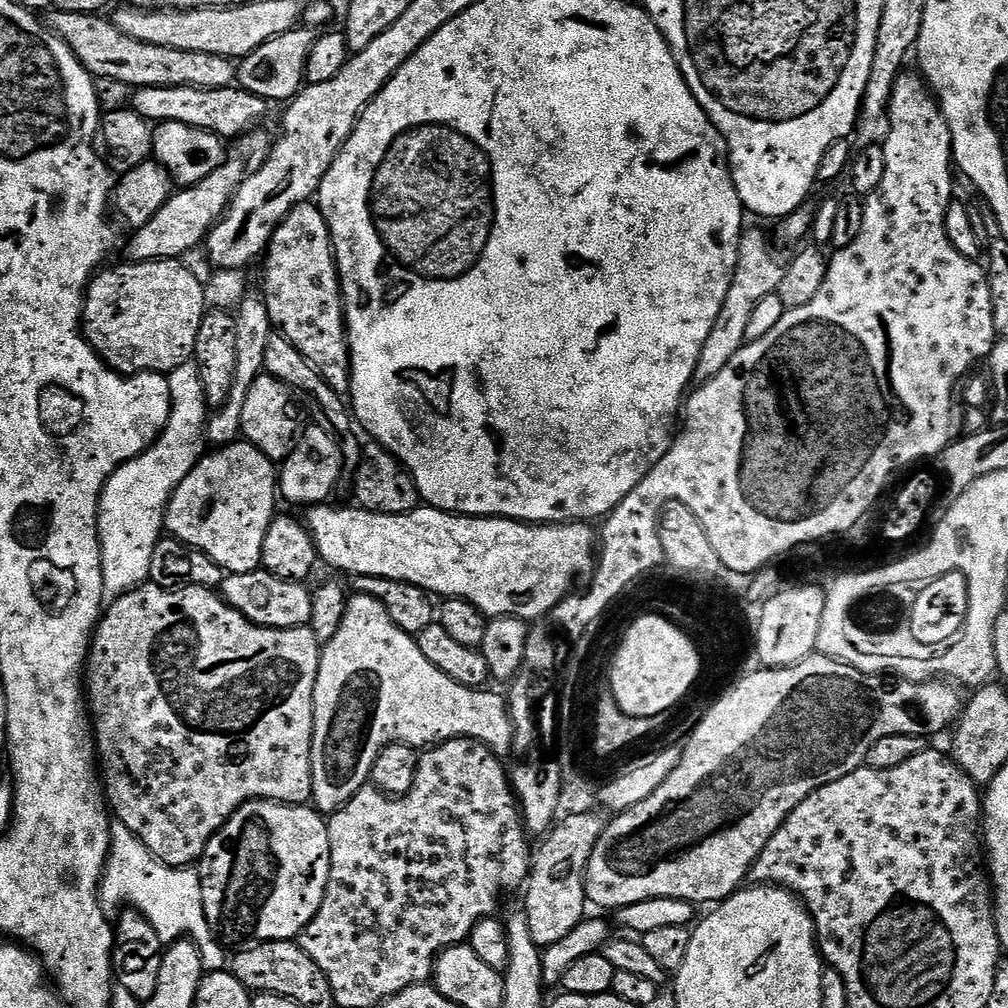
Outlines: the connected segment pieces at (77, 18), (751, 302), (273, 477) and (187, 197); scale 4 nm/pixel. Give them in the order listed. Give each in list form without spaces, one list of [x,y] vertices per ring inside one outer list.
[[[52,10],[47,13],[46,23],[74,50],[78,62],[96,80],[115,78],[116,81],[128,85],[129,89],[137,88],[231,88],[237,83],[237,61],[218,54],[202,54],[198,50],[170,50],[170,46],[154,46],[150,42],[138,42],[138,38],[130,38],[130,34],[122,34],[111,19],[100,14],[70,14]]]
[[[749,227],[740,237],[738,262],[734,270],[734,278],[730,282],[730,290],[726,290],[726,302],[722,302],[722,314],[718,314],[718,322],[714,322],[714,330],[710,330],[710,338],[706,338],[706,346],[702,346],[702,354],[698,358],[696,375],[697,385],[710,382],[714,374],[719,374],[722,366],[738,354],[738,350],[746,343],[746,325],[754,314],[754,306],[762,302],[762,298],[775,296],[778,286],[782,282],[784,264],[776,257],[768,236],[758,229]]]
[[[233,442],[217,447],[216,452],[201,455],[196,468],[182,478],[182,482],[174,490],[172,499],[168,501],[168,509],[164,512],[164,526],[167,535],[174,540],[181,540],[206,554],[224,569],[225,573],[246,574],[255,572],[261,567],[262,542],[266,542],[266,530],[272,517],[277,515],[278,501],[278,468],[273,460],[266,458],[262,450],[247,442]]]
[[[253,130],[246,136],[235,141],[236,149],[227,153],[223,164],[214,170],[202,182],[181,187],[179,191],[165,202],[162,210],[150,218],[146,226],[135,229],[131,233],[132,241],[128,244],[129,261],[137,260],[175,260],[184,258],[187,252],[192,252],[196,247],[203,245],[208,239],[209,232],[215,224],[219,224],[228,208],[228,203],[242,186],[250,171],[248,163],[251,160],[263,162],[268,157],[274,143],[273,137],[267,136],[264,130]]]

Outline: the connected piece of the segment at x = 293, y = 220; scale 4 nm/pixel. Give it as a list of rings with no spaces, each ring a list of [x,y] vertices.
[[[305,202],[294,206],[290,214],[274,230],[268,250],[262,257],[264,289],[262,295],[266,310],[272,319],[273,329],[285,336],[320,372],[330,390],[344,394],[352,386],[352,353],[348,351],[348,329],[344,318],[344,294],[340,290],[340,271],[336,268],[336,249],[332,246],[332,231],[324,213],[315,203]]]

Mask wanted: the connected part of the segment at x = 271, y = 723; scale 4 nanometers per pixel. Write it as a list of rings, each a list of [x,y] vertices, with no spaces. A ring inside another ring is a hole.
[[[154,583],[140,585],[139,588],[122,594],[116,600],[111,601],[103,609],[100,622],[96,626],[88,653],[86,665],[86,704],[90,709],[90,727],[94,733],[94,748],[98,753],[98,768],[102,773],[102,783],[106,789],[108,807],[114,813],[115,819],[126,826],[137,838],[144,843],[146,850],[154,859],[160,860],[167,868],[186,868],[195,865],[200,857],[204,855],[208,840],[235,812],[246,802],[251,800],[274,800],[278,804],[303,804],[307,805],[312,799],[312,735],[314,734],[314,714],[312,703],[314,702],[314,686],[318,678],[318,666],[320,665],[320,654],[322,645],[318,638],[314,638],[311,627],[302,628],[263,628],[254,622],[250,622],[238,610],[234,610],[224,601],[224,597],[214,588],[203,588],[202,586],[186,585],[185,588],[163,588]]]

